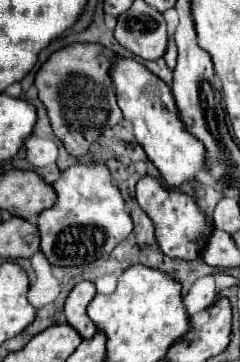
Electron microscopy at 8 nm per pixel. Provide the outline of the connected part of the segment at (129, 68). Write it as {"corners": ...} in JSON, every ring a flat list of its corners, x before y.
{"corners":[[116,56,112,62,112,82,116,88,118,106,128,122,132,122,134,136,138,144,144,148,148,158,160,170,162,178,170,186,180,186,182,182,192,182,196,172,206,170,206,150,200,140,196,140,190,132,184,130,182,120,178,118,176,104,172,98,172,90,152,74,142,62,134,58]]}

